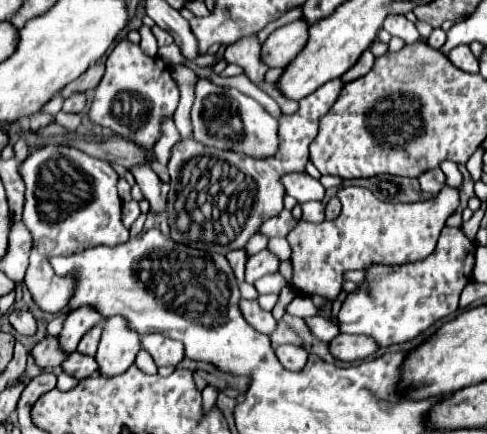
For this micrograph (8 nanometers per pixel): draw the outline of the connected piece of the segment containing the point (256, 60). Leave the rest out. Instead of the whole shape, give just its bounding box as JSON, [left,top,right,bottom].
[224,36,298,114]

